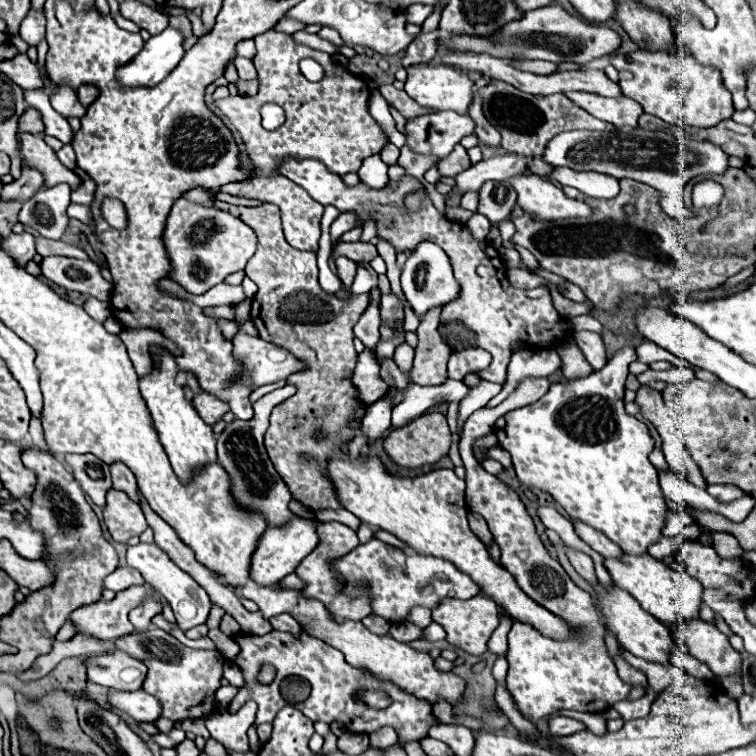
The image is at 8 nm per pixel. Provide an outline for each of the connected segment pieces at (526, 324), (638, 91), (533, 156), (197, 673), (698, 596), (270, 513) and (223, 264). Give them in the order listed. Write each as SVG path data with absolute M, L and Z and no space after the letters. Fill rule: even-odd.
M288 160L278 168L280 174L302 186L316 202L320 204L334 204L340 212L354 210L360 216L360 224L368 218L368 214L374 214L378 220L378 236L388 240L396 250L410 252L416 248L420 240L436 242L448 256L454 268L456 282L460 284L460 294L456 299L442 308L442 322L450 320L462 320L468 328L476 332L476 346L484 348L492 354L492 364L478 372L482 380L504 384L506 380L506 366L512 354L512 344L522 342L530 348L546 348L552 342L560 342L564 334L570 330L570 324L560 318L556 308L552 306L550 292L546 288L534 288L534 290L516 290L506 280L506 268L500 260L498 252L488 242L478 242L472 238L470 230L462 224L450 222L444 216L438 214L438 210L432 206L430 198L426 198L418 212L410 212L404 206L404 196L412 190L418 190L422 184L420 180L412 176L404 176L398 188L388 190L370 190L362 184L350 188L346 186L340 176L328 172L324 164L316 160Z
M636 50L630 54L614 54L612 56L612 64L616 66L618 74L620 74L620 88L622 94L640 102L640 106L644 108L644 112L654 114L658 118L662 118L668 124L676 124L676 126L698 126L698 128L710 128L716 126L718 122L730 118L734 114L734 106L732 106L732 98L728 94L728 90L724 88L724 82L720 78L718 70L712 70L710 66L702 66L698 64L692 54L688 52L646 52L646 50Z
M490 80L484 88L478 88L482 98L482 110L488 122L502 134L502 148L526 156L528 160L538 160L544 146L560 132L566 130L602 130L602 120L592 118L586 110L570 102L564 94L534 96L526 94L502 80Z
M160 628L116 638L114 646L118 646L118 650L124 650L126 654L146 664L148 674L146 674L142 690L146 690L148 694L160 700L164 718L172 722L184 720L184 718L202 718L214 710L214 692L220 686L222 666L224 666L224 658L222 654L216 654L216 650L192 650ZM202 704L204 704L202 712L188 712L190 708L202 706Z
M624 554L620 560L606 560L604 564L610 570L614 584L618 588L626 590L628 594L632 594L640 602L640 606L644 606L644 610L648 614L652 614L656 620L660 620L668 626L676 626L682 620L700 618L704 586L700 582L696 582L696 578L688 576L686 572L676 572L670 566L666 566L664 562L652 558L650 554L642 554L642 556Z
M284 386L284 388L278 388L278 390L262 396L254 404L254 416L248 422L236 418L218 436L218 462L222 464L226 474L230 476L232 498L244 510L252 510L254 514L262 514L266 518L268 526L284 526L292 518L298 518L288 508L292 494L290 494L288 486L284 484L284 480L280 478L280 474L276 472L276 468L272 466L272 460L268 460L268 452L264 446L264 434L268 430L268 418L270 418L272 408L276 404L280 404L282 400L290 398L294 392L296 392L294 386Z
M178 198L172 204L162 238L172 268L168 272L168 278L178 282L186 290L204 292L220 284L228 274L244 270L248 258L256 252L258 246L256 232L240 218L212 206L192 204L184 198Z

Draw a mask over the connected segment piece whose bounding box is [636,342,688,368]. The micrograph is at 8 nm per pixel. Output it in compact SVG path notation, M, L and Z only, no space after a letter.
M642 342L640 346L636 346L636 356L638 360L642 360L644 364L652 364L652 362L658 362L658 360L668 360L676 366L682 366L682 368L688 368L688 364L682 360L682 358L676 358L674 354L670 354L668 350L662 350L658 344L654 342Z

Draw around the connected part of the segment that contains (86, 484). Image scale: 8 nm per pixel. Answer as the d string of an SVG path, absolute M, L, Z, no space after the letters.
M66 454L64 460L70 466L78 484L82 486L82 490L92 498L92 502L104 506L106 492L112 486L110 466L94 454Z

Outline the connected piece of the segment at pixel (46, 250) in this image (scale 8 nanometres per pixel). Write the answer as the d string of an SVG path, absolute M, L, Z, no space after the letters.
M38 238L38 254L40 256L64 254L64 244L62 244L62 240L54 242L54 240L48 240L48 238Z

